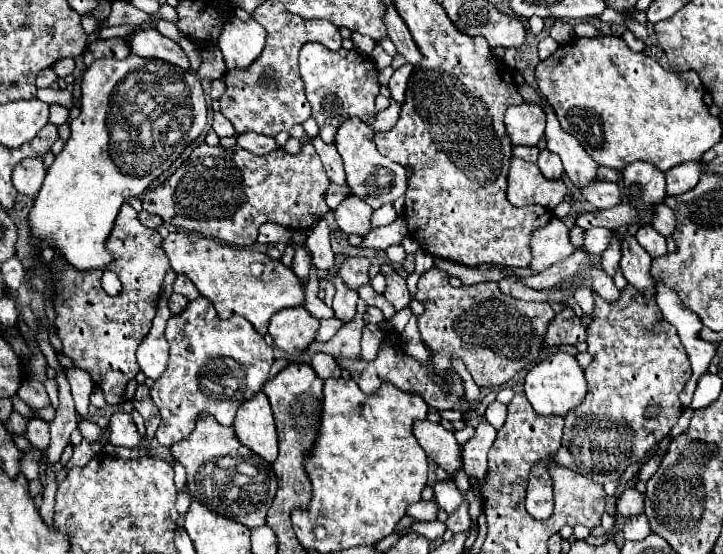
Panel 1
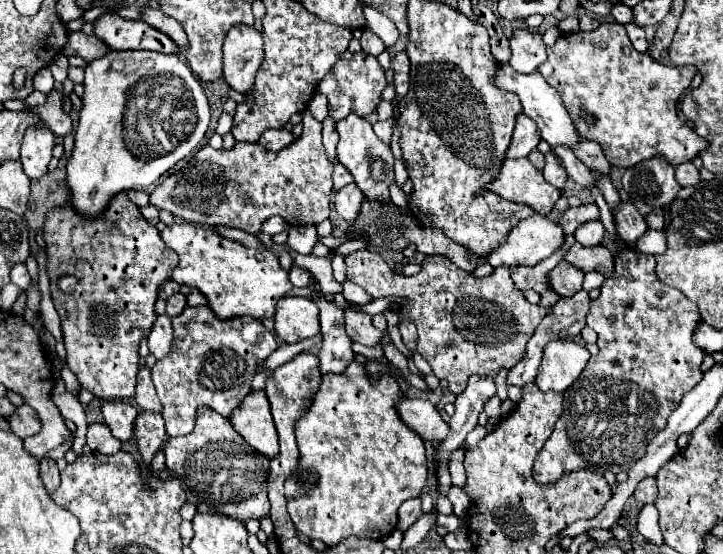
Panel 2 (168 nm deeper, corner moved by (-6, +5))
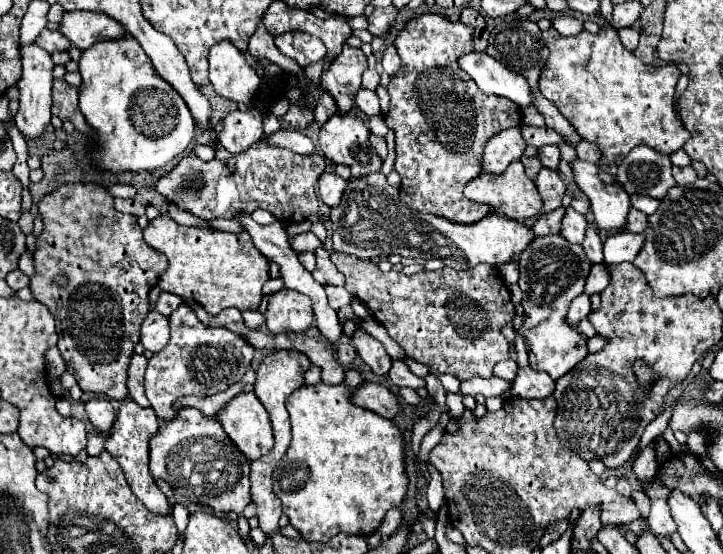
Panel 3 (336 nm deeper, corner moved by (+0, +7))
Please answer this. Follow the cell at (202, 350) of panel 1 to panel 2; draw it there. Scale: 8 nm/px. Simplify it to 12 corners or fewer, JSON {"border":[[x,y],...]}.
{"border":[[253,317],[173,319],[151,377],[169,437],[229,417],[277,349]]}

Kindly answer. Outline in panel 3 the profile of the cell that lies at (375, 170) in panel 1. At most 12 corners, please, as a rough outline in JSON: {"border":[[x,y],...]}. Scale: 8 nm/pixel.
{"border":[[333,115],[319,131],[321,153],[375,173],[381,159],[369,129],[355,115]]}

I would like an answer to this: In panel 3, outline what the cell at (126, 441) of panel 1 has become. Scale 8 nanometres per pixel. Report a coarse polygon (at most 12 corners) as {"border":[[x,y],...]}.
{"border":[[107,399],[85,403],[87,417],[99,433],[109,433],[117,417]]}

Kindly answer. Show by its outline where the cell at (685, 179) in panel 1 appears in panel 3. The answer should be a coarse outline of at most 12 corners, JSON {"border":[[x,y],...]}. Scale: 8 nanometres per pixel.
{"border":[[673,167],[677,185],[697,181],[697,173],[689,167]]}

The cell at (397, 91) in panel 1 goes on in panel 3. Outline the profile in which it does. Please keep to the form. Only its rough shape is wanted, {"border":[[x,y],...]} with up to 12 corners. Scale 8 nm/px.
{"border":[[387,47],[381,57],[387,75],[401,69],[395,47]]}

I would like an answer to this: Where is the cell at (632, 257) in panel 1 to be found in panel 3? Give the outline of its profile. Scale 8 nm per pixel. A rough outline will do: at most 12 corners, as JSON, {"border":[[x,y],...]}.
{"border":[[583,159],[569,163],[601,229],[623,229],[631,209],[619,185],[605,185]]}

